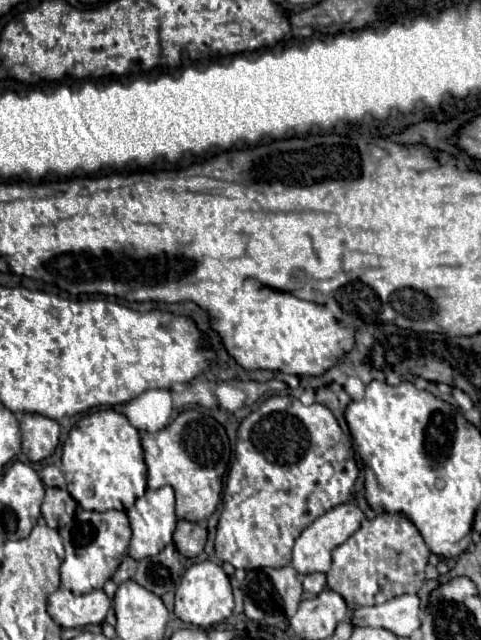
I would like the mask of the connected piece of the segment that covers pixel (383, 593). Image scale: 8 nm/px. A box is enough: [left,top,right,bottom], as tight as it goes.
[327,513,429,611]

